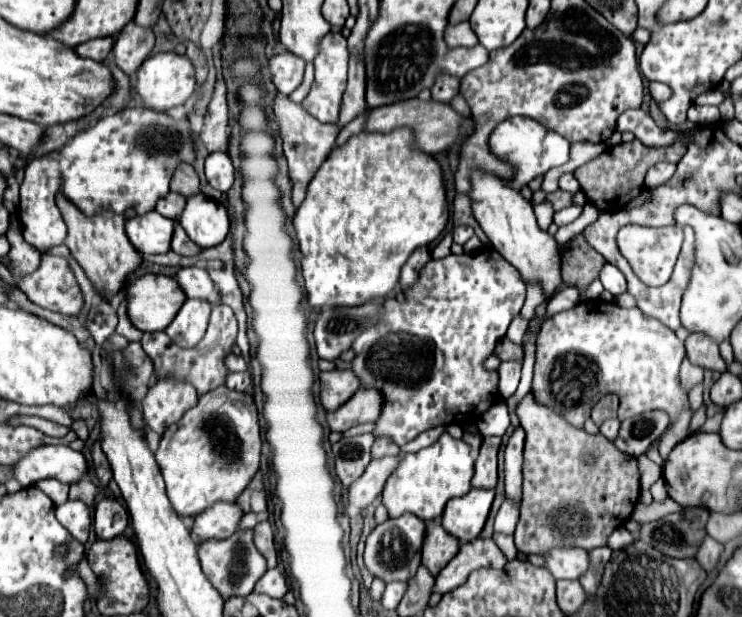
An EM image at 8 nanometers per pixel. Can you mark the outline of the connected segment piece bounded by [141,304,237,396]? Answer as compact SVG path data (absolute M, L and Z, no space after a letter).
M221 304L215 306L209 318L209 328L205 338L195 346L195 348L179 348L175 346L165 332L149 332L143 334L141 346L147 352L147 356L153 360L155 366L155 378L159 380L159 376L175 376L175 380L187 380L187 384L195 386L197 394L201 396L203 392L209 392L213 388L219 388L225 384L225 378L229 374L223 358L231 352L231 348L235 346L235 338L237 338L237 320L235 314L229 306Z

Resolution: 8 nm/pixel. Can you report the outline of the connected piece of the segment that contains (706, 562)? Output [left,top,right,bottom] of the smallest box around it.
[697,536,723,572]

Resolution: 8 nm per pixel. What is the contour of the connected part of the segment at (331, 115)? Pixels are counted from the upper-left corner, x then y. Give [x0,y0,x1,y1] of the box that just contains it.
[303,32,347,122]

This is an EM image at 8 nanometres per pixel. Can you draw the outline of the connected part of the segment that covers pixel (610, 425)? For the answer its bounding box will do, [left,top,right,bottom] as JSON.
[599,419,620,440]

